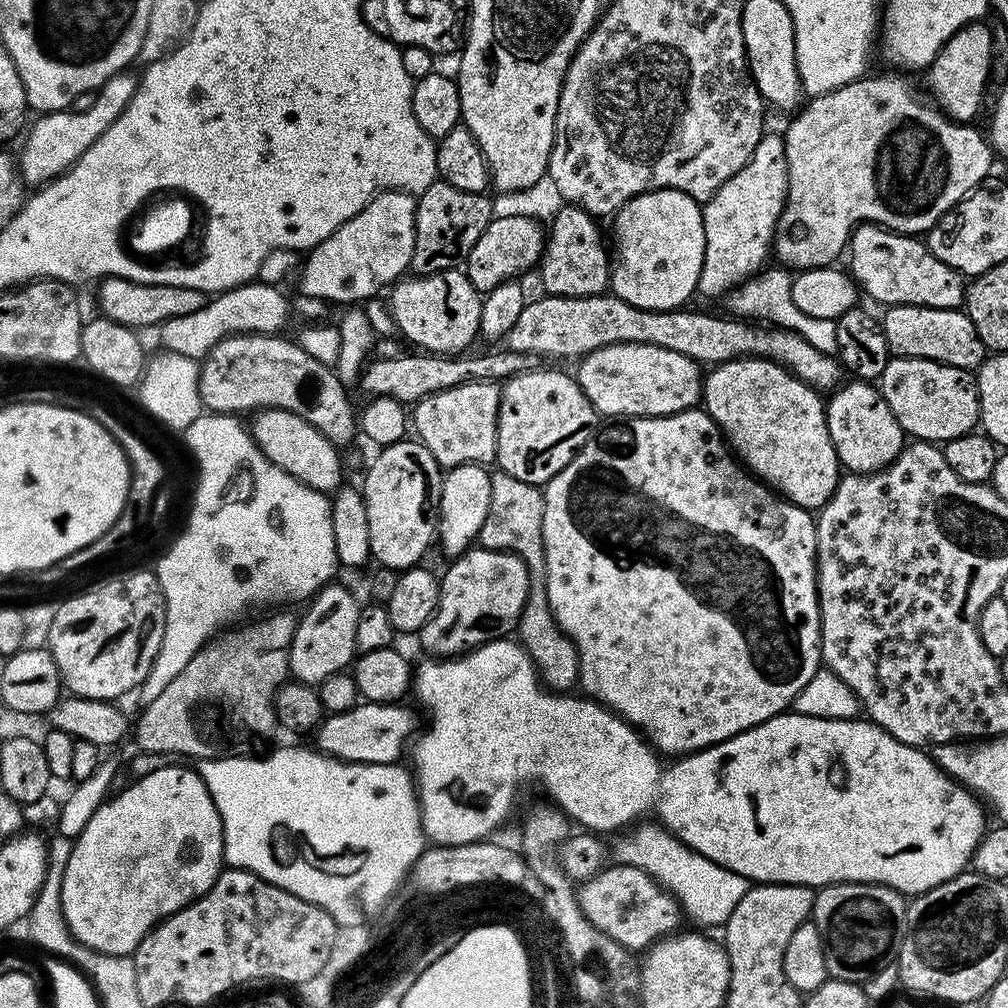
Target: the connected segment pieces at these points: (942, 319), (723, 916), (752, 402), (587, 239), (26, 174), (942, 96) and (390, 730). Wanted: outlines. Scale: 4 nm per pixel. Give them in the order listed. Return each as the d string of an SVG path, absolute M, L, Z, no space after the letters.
M894 304L882 316L884 337L889 353L897 356L921 356L965 370L975 369L985 358L986 349L970 322L967 311L955 308L923 308L913 304Z
M659 823L644 824L637 832L629 831L616 845L611 845L610 852L615 863L638 866L638 870L646 870L660 883L660 887L668 889L680 903L683 915L700 924L727 924L730 914L734 914L734 906L742 902L747 894L750 882L698 854L677 840L667 828Z
M754 356L729 358L711 371L702 380L702 408L720 427L731 451L783 499L800 508L823 508L840 481L842 465L830 442L821 393L773 360Z
M564 206L551 218L544 255L538 265L543 291L547 295L586 298L602 296L609 291L610 248L604 245L604 236L596 224L599 224L597 217L575 206Z
M125 70L110 77L96 92L94 106L90 106L90 110L50 112L41 115L37 119L40 121L32 129L27 129L29 132L24 140L24 149L18 155L18 172L25 185L52 183L57 176L73 168L78 158L82 158L82 154L86 154L86 150L90 150L90 146L94 146L94 142L98 142L98 138L110 130L112 123L124 113L126 106L130 106L136 94L138 80L130 73Z
M987 23L964 24L942 46L940 53L932 59L932 63L926 69L928 75L928 92L933 96L935 107L939 108L944 115L957 122L975 121L980 107L984 104L984 91L988 88L988 75L993 75L993 61L995 57L994 38L992 29Z
M360 702L345 712L325 715L319 728L314 732L315 747L325 756L343 760L346 764L395 764L401 759L399 756L403 752L405 755L406 745L417 731L415 714L410 709L403 708L404 706L400 702L394 704Z

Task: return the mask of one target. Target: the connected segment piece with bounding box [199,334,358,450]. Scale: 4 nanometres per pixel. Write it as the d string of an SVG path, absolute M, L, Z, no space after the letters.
M233 335L227 336L224 340L220 340L208 352L199 365L199 387L200 387L200 401L203 407L212 414L241 414L240 412L251 413L253 410L263 410L266 408L281 408L287 412L300 412L302 408L302 415L305 420L308 420L318 429L320 433L329 440L331 444L336 445L337 449L344 450L344 447L351 442L355 436L358 436L358 416L354 411L352 413L352 404L348 401L347 396L344 394L344 386L336 376L331 376L332 372L327 367L321 367L320 363L306 354L302 350L295 339L283 340L283 335Z

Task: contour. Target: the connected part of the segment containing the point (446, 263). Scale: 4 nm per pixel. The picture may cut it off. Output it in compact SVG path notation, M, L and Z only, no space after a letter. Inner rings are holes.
M437 178L416 201L416 237L411 271L418 276L429 276L463 265L474 242L494 219L493 201L485 193L458 190L450 182Z

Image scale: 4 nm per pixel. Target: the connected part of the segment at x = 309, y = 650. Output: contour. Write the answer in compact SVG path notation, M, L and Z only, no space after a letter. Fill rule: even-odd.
M329 583L311 597L304 617L301 615L296 621L288 670L301 684L318 686L323 680L330 678L330 674L345 671L357 655L358 614L362 604L336 583Z

